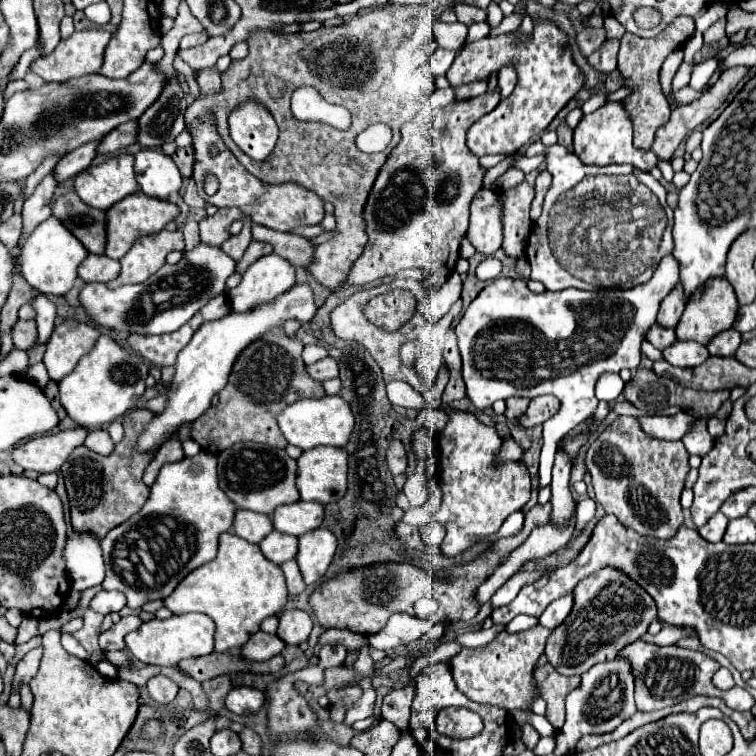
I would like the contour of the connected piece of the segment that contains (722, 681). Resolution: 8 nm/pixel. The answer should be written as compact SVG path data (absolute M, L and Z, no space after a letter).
M719 669L715 675L713 675L713 683L719 687L719 689L731 689L735 683L733 683L733 677L727 669Z

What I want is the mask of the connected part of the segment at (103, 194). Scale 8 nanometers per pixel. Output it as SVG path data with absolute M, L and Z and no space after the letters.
M123 153L81 171L75 177L75 191L83 203L103 211L127 195L137 193L139 185L133 171L133 155Z

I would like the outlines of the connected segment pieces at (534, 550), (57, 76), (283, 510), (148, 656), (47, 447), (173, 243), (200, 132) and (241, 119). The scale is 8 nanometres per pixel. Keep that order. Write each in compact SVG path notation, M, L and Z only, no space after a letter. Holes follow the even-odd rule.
M575 517L571 519L569 527L565 529L555 529L551 527L551 523L543 525L543 527L537 527L531 531L529 539L517 547L507 561L501 563L501 567L483 583L479 585L479 601L485 603L491 599L491 595L513 575L517 573L527 561L535 561L535 559L543 559L547 555L551 555L553 551L557 551L559 547L563 547L569 537L571 537L571 531L573 531L573 525L575 525Z
M75 31L55 51L31 63L31 71L43 81L69 81L71 77L99 73L103 53L111 41L107 31Z
M297 501L291 505L281 505L273 513L273 525L277 531L287 535L303 535L323 525L323 505L317 501Z
M185 613L185 615L173 615L163 621L151 619L147 623L141 623L139 629L125 635L125 643L127 649L133 653L133 657L137 657L139 661L147 665L173 667L181 659L209 655L213 651L213 631L215 631L215 623L207 615Z
M77 427L55 435L29 439L13 451L13 459L23 469L33 469L37 473L57 473L73 449L83 445L87 433L87 429Z
M159 231L155 235L139 237L131 251L121 259L121 273L117 279L109 281L107 287L115 289L129 283L143 283L153 273L165 265L165 257L171 251L183 251L183 233L181 231Z
M203 117L203 121L193 123L193 147L195 147L195 169L193 169L193 179L197 181L199 195L215 205L215 207L239 207L243 213L249 213L253 223L259 223L263 227L275 229L275 231L293 231L297 227L307 227L307 225L317 225L323 219L323 199L307 191L301 185L295 183L281 183L281 185L263 185L257 177L253 177L233 155L231 151L223 145L223 139L215 133L215 123L211 117ZM211 147L217 147L219 153L211 155ZM213 175L219 181L219 189L215 195L207 195L203 185L205 177Z
M257 99L239 103L229 113L231 139L251 159L267 159L277 143L277 123L271 111Z

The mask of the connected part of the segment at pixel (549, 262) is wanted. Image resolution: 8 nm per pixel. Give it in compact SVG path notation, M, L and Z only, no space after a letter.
M543 207L541 217L533 223L529 243L525 249L525 255L531 263L531 279L541 281L549 291L559 291L565 287L581 287L581 289L591 289L589 283L573 277L569 271L565 271L557 259L553 257L547 241L547 213L549 209Z

